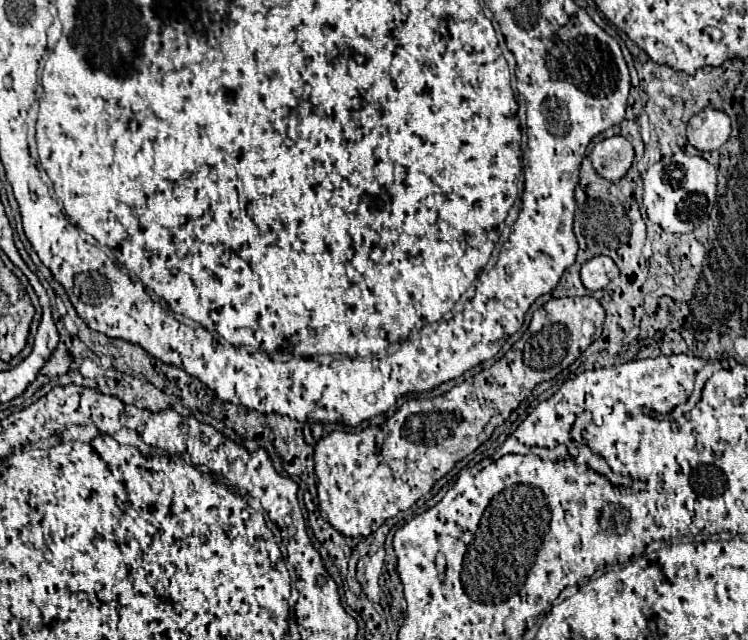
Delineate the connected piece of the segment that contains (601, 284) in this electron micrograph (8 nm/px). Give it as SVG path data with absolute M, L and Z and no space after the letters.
M598 255L584 263L582 285L588 291L598 291L598 289L604 289L616 275L618 275L618 267L614 265L614 261L606 255Z

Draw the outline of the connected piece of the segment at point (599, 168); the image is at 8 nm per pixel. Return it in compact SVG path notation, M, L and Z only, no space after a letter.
M614 135L610 139L600 141L594 147L590 157L592 157L592 165L594 165L596 173L602 175L604 179L616 183L628 173L632 161L634 161L634 149L628 139Z

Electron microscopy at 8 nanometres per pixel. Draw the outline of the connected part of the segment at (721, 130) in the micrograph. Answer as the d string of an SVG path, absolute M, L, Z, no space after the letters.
M712 107L694 115L688 123L688 141L702 153L722 147L730 137L730 119L724 111Z

